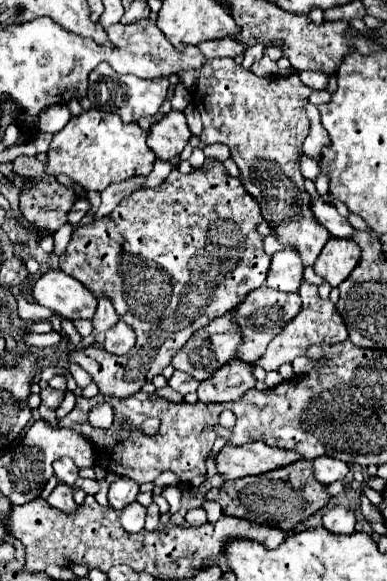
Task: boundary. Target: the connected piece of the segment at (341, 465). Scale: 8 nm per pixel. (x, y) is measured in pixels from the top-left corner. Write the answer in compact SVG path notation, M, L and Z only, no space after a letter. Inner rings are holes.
M318 457L314 459L314 477L326 485L334 483L334 481L340 481L348 475L348 463L344 461L338 461L334 457Z

